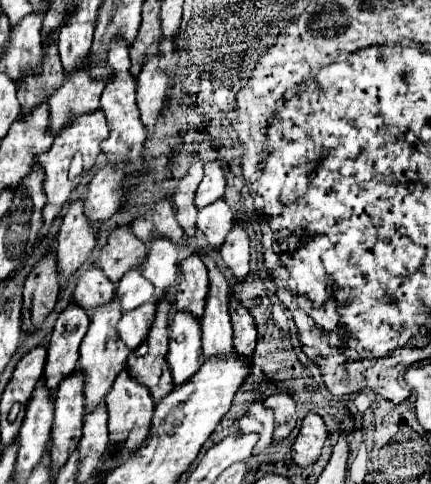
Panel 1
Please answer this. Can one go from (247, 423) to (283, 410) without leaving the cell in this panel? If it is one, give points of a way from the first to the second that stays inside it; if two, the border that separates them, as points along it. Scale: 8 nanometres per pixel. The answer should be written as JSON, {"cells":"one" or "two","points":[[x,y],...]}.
{"cells":"two","points":[[264,402],[264,405],[266,407],[269,407],[271,408],[271,410],[273,410],[273,416],[275,421],[273,442]]}

